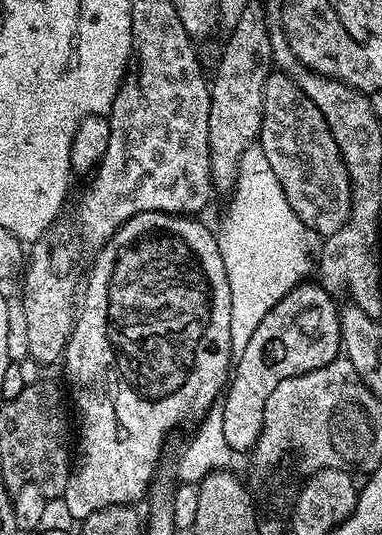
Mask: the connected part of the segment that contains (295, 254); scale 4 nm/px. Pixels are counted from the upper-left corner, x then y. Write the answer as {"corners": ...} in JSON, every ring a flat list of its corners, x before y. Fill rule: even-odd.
{"corners":[[251,145,244,149,244,153,238,162,238,176,232,188,232,194,229,196,230,208,226,211,226,216,222,219,222,231,217,232,218,248,224,257,224,269,228,273,228,289,232,289,232,352,235,356,244,353,244,349,248,349,248,341,252,341,252,333,256,333,260,321,264,321,264,317,268,317,268,313,293,287,297,287,299,283,307,278,306,270,312,267,312,251,306,248,306,235,308,236,308,228,300,221,300,217,296,217,296,213,292,209,292,205,288,205,288,197,284,197,284,191,280,189,280,183,276,181,276,173,272,173,272,165,268,165,268,157,264,157,261,146]]}

